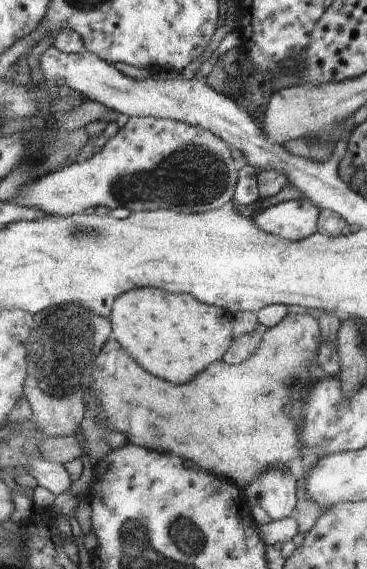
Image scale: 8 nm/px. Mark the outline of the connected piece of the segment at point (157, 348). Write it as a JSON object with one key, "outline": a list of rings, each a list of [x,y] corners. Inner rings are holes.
{"outline":[[[134,287],[115,299],[111,309],[112,335],[110,339],[124,341],[124,347],[144,369],[156,373],[156,377],[164,377],[172,383],[186,383],[196,373],[200,373],[206,365],[219,362],[228,351],[234,339],[234,325],[230,325],[230,315],[219,307],[210,307],[196,301],[192,295],[175,294],[157,287]]]}

